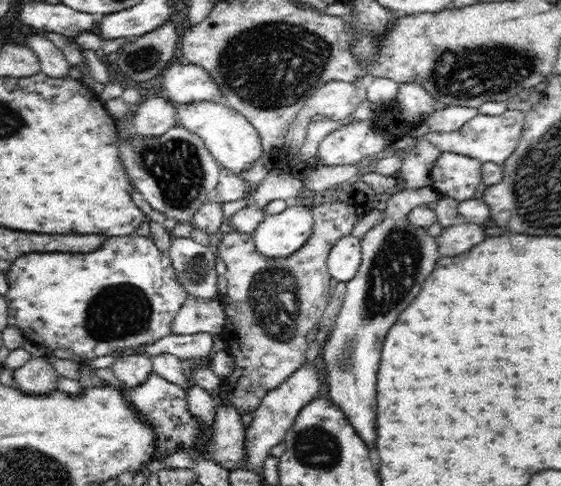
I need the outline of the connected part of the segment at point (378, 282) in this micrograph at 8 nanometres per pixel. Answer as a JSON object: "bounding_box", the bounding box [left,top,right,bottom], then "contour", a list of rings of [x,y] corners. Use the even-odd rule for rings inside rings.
{"bounding_box":[323,187,442,448],"contour":[[[432,187],[421,189],[406,188],[391,196],[383,210],[383,220],[372,227],[361,241],[361,262],[357,274],[346,282],[347,292],[340,307],[336,321],[329,332],[329,342],[323,344],[323,360],[325,365],[325,382],[329,386],[328,397],[347,415],[349,422],[355,427],[359,438],[367,442],[367,446],[375,448],[375,386],[377,386],[377,366],[381,358],[381,346],[385,334],[397,320],[397,316],[413,302],[419,294],[423,280],[431,274],[437,260],[441,258],[436,238],[429,234],[427,228],[411,225],[407,215],[419,205],[438,201],[442,196]]]}

